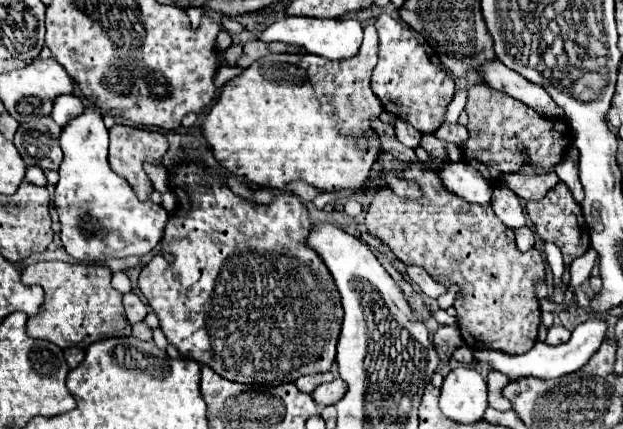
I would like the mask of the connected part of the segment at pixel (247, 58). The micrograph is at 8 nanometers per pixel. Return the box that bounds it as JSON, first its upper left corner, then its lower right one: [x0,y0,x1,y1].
[237,40,299,66]

